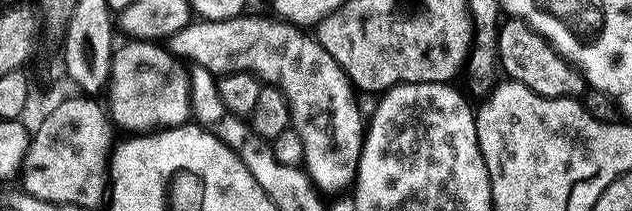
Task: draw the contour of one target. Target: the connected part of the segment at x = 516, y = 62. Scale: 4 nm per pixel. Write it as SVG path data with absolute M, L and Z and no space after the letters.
M519 18L503 21L498 28L498 66L507 79L532 88L542 98L578 98L585 95L588 83L571 63L554 51L546 39Z

